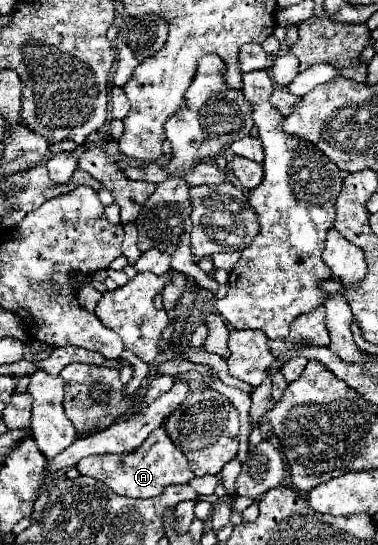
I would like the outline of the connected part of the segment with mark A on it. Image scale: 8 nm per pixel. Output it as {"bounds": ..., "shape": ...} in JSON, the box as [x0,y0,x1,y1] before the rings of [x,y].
{"bounds":[76,426,194,498],"shape":[[[164,426],[156,428],[132,454],[104,454],[104,456],[88,456],[76,464],[80,474],[92,476],[106,486],[110,486],[116,494],[126,494],[132,498],[156,498],[170,484],[188,484],[194,474],[188,466],[186,456],[174,446],[168,438]]]}

